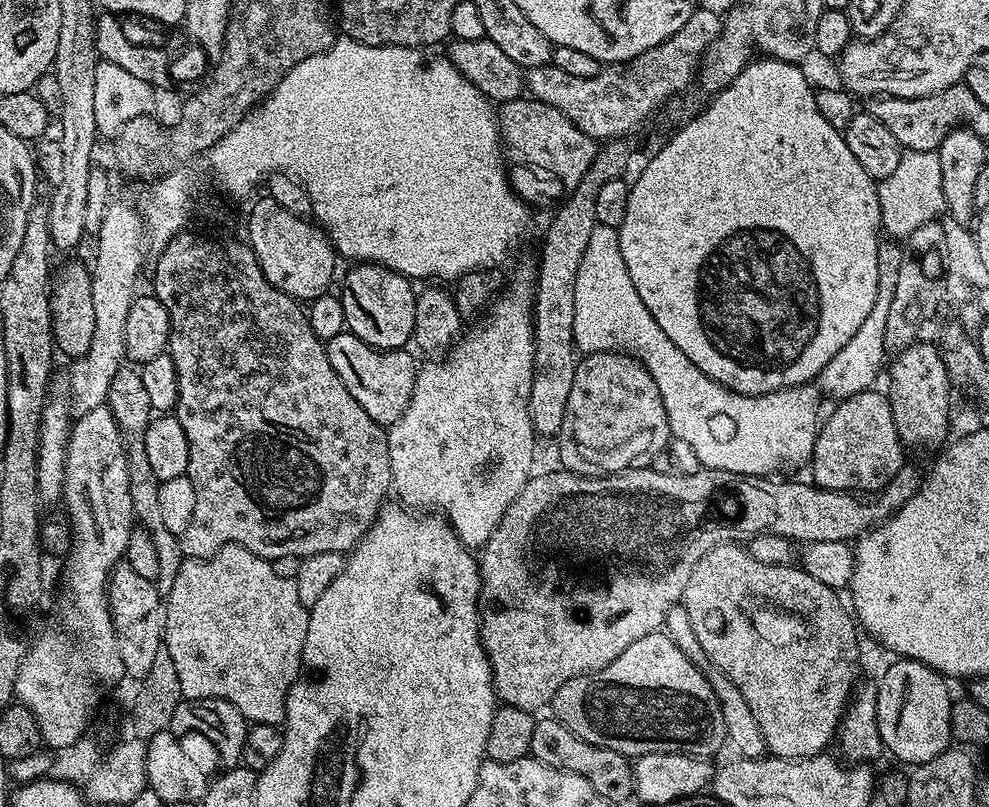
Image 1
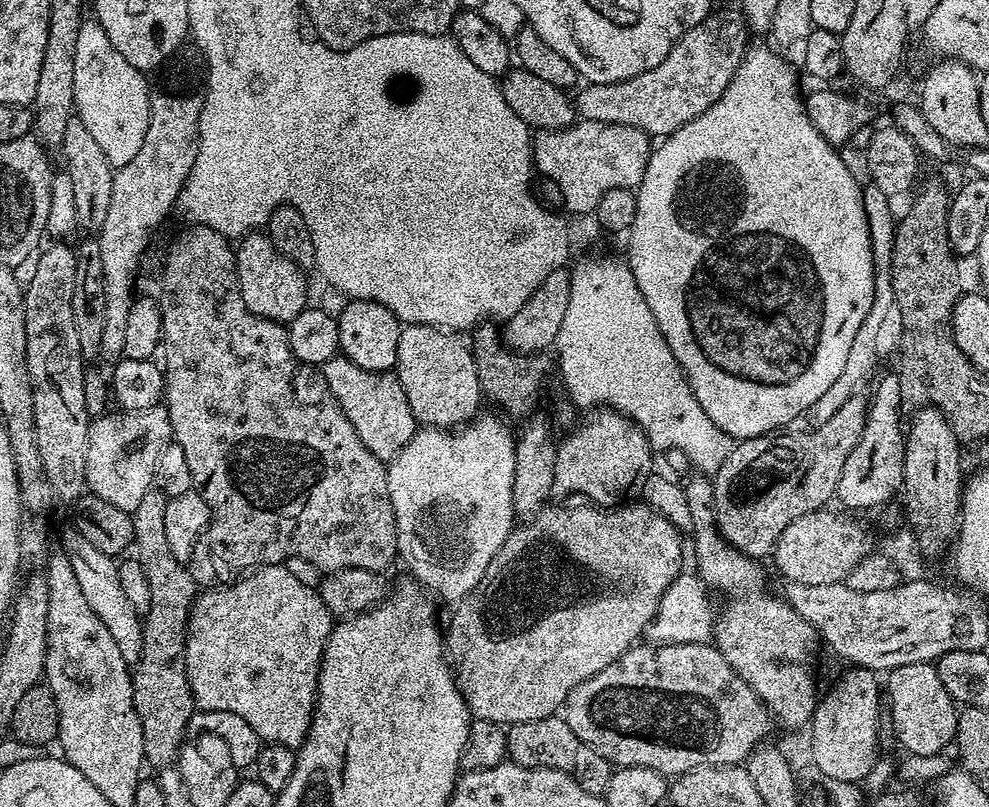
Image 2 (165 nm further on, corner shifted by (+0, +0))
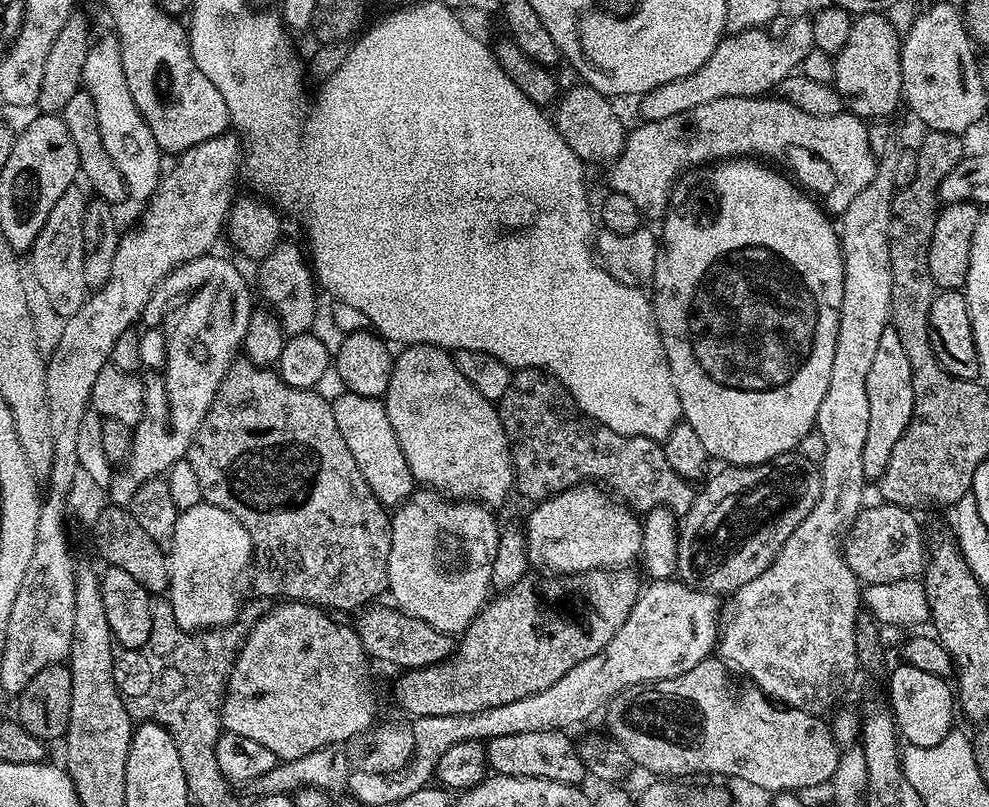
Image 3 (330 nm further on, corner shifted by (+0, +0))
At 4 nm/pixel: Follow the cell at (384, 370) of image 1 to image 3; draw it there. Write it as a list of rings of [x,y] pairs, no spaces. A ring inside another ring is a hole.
[[[347,390],[341,393],[337,400],[331,401],[334,422],[338,422],[338,430],[346,446],[350,446],[350,454],[354,454],[358,470],[362,470],[362,478],[366,478],[378,502],[389,510],[395,509],[412,495],[414,481],[410,466],[406,462],[406,454],[402,454],[402,446],[398,446],[394,426],[390,426],[383,399],[354,394]]]

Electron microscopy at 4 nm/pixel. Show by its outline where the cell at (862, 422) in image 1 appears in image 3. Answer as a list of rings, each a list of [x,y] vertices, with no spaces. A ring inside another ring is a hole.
[[[891,326],[884,329],[870,374],[866,374],[866,398],[870,398],[870,427],[866,430],[866,446],[862,446],[862,470],[869,481],[876,482],[886,470],[890,454],[894,454],[894,446],[902,438],[914,410],[910,358],[906,358],[902,338]]]

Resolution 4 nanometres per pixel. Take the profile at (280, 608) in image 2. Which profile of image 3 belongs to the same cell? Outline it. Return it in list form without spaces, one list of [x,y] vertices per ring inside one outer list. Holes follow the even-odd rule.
[[[300,600],[277,604],[280,605],[270,609],[252,629],[247,629],[244,645],[228,676],[220,716],[221,727],[225,731],[261,743],[283,762],[305,757],[331,744],[356,740],[361,734],[367,733],[364,731],[373,727],[376,700],[368,689],[370,657],[351,623],[339,624],[331,620],[336,618],[325,609],[317,608],[315,604],[304,604]]]

